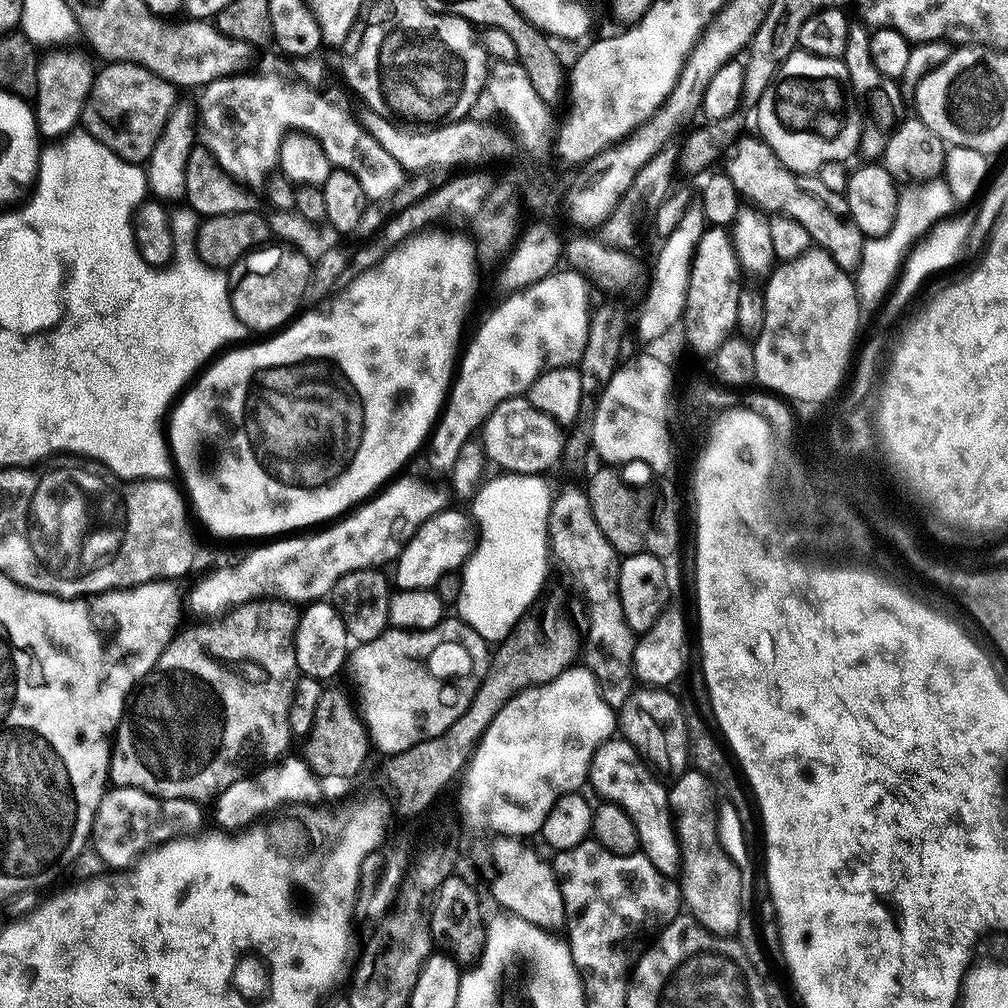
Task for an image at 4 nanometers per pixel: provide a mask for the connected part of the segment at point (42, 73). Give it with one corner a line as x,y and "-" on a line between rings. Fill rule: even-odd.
49,51
39,61
37,70
37,88
34,97
36,128
41,137
59,138
68,135
81,123
84,115
84,103
92,89
94,67
80,52

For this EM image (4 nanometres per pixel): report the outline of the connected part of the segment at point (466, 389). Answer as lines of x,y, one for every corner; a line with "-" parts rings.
569,266
562,268
561,272
552,272
549,276
541,275
529,288
505,295
504,301
477,326
472,341
469,344
467,341
459,357
448,398
444,401
442,415
430,433
428,464
434,471
451,473
458,450
462,450
464,443
479,433
484,419
502,402
524,396
545,368
567,368
579,361
588,341
588,327
592,325
594,288
585,273

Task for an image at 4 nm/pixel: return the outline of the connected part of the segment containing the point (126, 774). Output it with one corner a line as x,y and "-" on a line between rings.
265,598
251,600
242,606
232,609
226,615
213,619
211,622
202,622
198,628
183,629
182,634
173,636
158,658
156,667
140,681
132,690
128,703
124,709
124,717
116,727
116,735
112,741
112,757
108,763
108,774
111,783
117,788
137,788
146,790
146,794
154,794
163,800
182,798
197,802
215,801
217,796
226,790
226,786
234,786
242,777
249,775
261,766
277,763
289,751
288,743
294,740
290,726
290,702
294,698
296,681
301,675
300,667
296,665
294,654
294,638
296,627
300,621
300,612
297,605
279,598

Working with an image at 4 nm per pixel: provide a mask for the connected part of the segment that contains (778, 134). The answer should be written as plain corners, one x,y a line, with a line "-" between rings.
803,50
790,53
755,108
759,138
797,173
816,174
826,162
851,161
864,138
866,116
848,68
840,58
815,56

